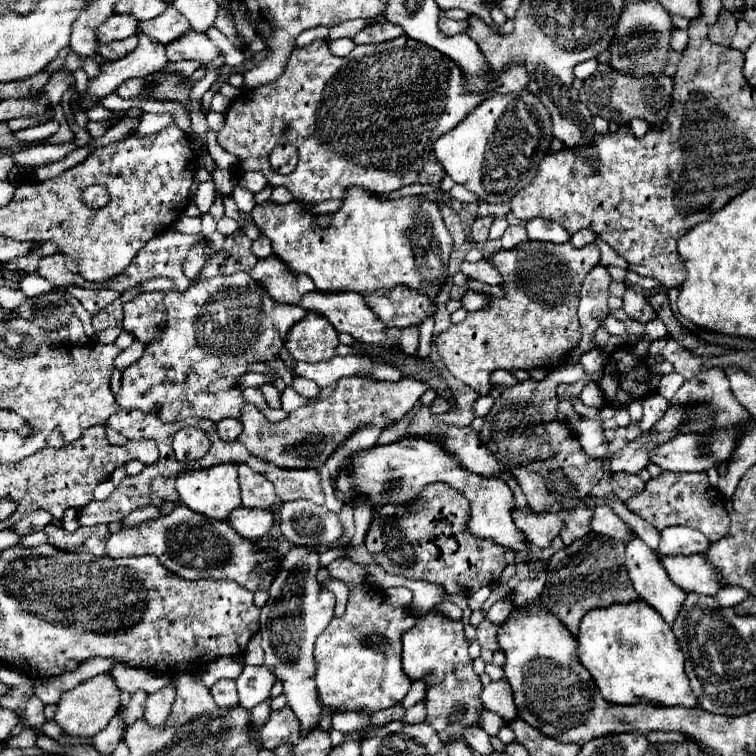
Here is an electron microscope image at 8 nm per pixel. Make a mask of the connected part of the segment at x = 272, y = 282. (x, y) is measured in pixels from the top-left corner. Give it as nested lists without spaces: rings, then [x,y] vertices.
[[[276,256],[258,260],[258,264],[252,268],[250,278],[264,286],[268,296],[280,304],[298,304],[304,294],[314,290],[312,284],[304,284],[308,276],[294,276],[276,260]]]

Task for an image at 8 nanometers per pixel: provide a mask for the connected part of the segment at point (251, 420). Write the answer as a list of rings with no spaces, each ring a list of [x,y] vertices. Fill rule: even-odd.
[[[360,376],[342,378],[336,382],[332,396],[308,400],[306,406],[294,410],[282,422],[268,422],[256,406],[248,404],[248,408],[244,408],[244,416],[240,416],[244,432],[238,440],[248,446],[252,456],[280,464],[282,468],[320,470],[326,458],[350,436],[350,432],[364,424],[386,424],[404,418],[426,390],[428,384],[414,378],[402,378],[400,382],[378,382]]]

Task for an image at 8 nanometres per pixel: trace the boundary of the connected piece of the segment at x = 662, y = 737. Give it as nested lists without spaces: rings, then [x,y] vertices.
[[[650,732],[647,734],[649,743],[664,743],[664,742],[683,742],[685,736],[679,732]]]

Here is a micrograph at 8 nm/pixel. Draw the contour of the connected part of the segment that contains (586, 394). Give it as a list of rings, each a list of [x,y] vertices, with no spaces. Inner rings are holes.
[[[589,383],[582,391],[580,396],[582,402],[590,407],[600,408],[605,400],[603,393],[597,383]]]

